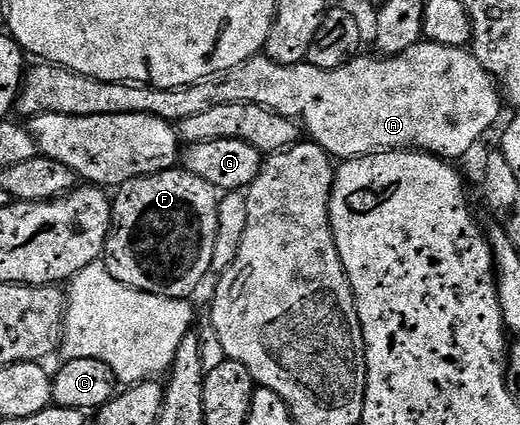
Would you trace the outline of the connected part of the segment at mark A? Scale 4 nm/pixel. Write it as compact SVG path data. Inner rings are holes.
M420 41L412 48L408 48L399 54L391 54L389 56L373 56L374 58L365 58L359 56L354 58L348 64L344 64L340 68L332 68L325 70L324 68L316 68L311 62L304 61L300 64L292 64L285 66L284 64L276 64L271 58L267 58L265 53L256 55L250 58L244 64L240 64L236 68L232 68L225 76L219 77L217 80L203 80L197 82L194 86L182 86L178 90L161 90L149 84L131 84L129 82L105 82L104 80L96 80L95 78L84 78L81 74L74 74L71 70L65 70L62 66L53 64L34 64L25 71L24 81L21 90L18 91L18 101L16 103L17 113L22 113L26 120L40 116L41 114L63 114L64 116L108 116L109 114L151 114L152 116L160 116L166 122L175 124L183 122L188 116L196 116L196 112L205 112L207 108L212 108L216 104L236 104L243 102L244 104L256 104L265 110L271 110L273 114L279 114L285 118L291 118L293 122L297 122L303 131L308 133L309 141L314 142L320 148L324 148L324 152L330 155L334 160L349 160L351 158L363 158L369 154L382 154L386 150L417 150L424 154L434 154L438 158L447 160L455 160L454 158L462 158L486 133L490 130L490 125L498 118L498 113L504 110L504 99L499 91L497 82L490 73L483 68L480 60L476 60L476 56L469 49L460 46L445 46L444 44L436 44L435 42Z

